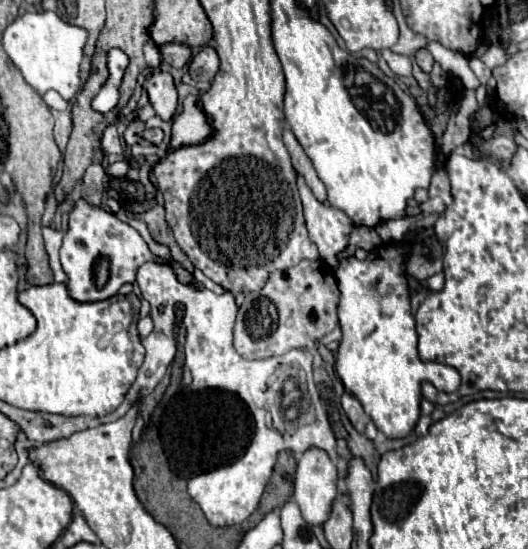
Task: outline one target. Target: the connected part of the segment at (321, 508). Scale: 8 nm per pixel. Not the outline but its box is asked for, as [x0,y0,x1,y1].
[294,448,338,526]

